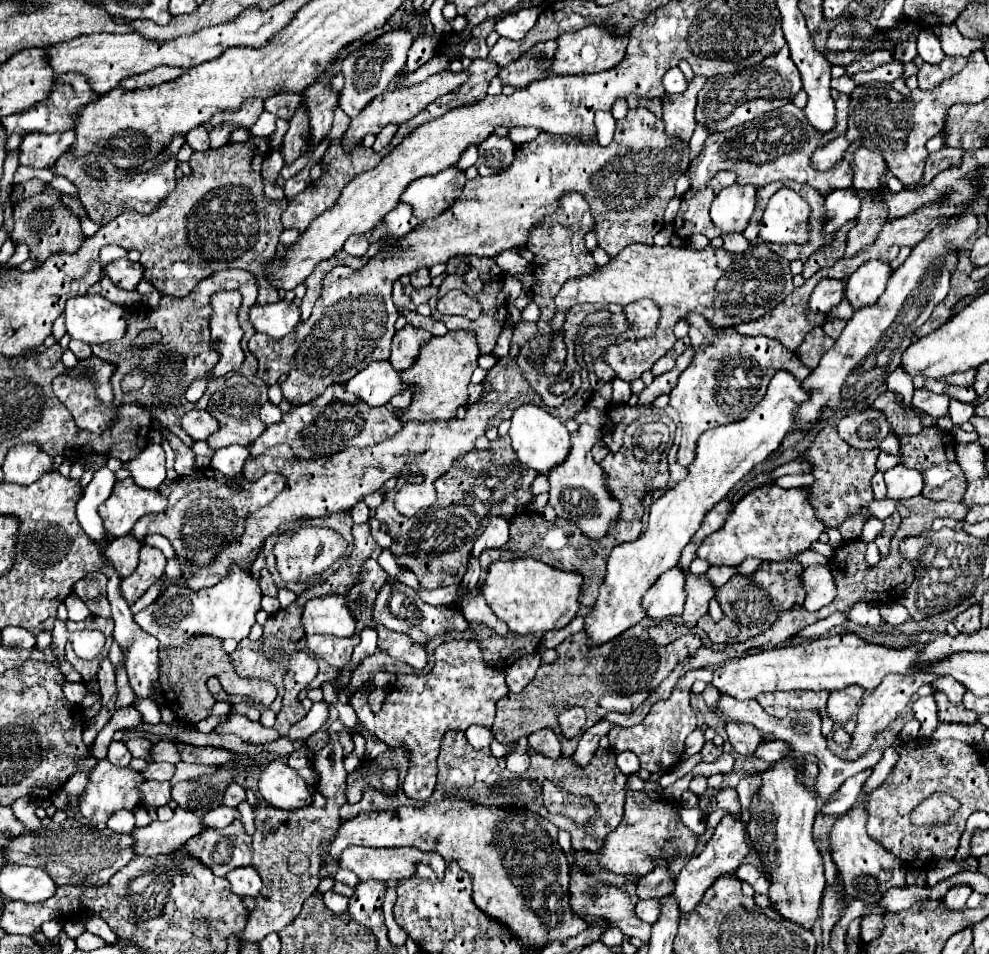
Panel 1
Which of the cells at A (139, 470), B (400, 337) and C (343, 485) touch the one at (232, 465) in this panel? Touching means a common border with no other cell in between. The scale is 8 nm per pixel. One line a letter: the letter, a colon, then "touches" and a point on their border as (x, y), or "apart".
A: apart
B: apart
C: touches (243, 465)

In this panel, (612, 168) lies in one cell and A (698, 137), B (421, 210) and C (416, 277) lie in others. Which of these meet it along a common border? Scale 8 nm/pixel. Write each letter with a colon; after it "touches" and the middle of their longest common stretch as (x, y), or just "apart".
A: touches (688, 152)
B: touches (448, 207)
C: touches (418, 269)

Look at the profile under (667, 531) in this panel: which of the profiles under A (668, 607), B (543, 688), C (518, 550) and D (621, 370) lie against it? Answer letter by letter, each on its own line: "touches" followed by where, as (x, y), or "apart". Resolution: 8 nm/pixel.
A: touches (650, 587)
B: touches (599, 644)
C: touches (607, 560)
D: apart

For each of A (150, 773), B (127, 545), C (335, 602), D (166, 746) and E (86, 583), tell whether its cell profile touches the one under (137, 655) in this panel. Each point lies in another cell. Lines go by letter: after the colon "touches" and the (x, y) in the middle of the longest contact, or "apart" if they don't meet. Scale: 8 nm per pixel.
A: apart
B: touches (113, 569)
C: apart
D: apart
E: touches (106, 592)

